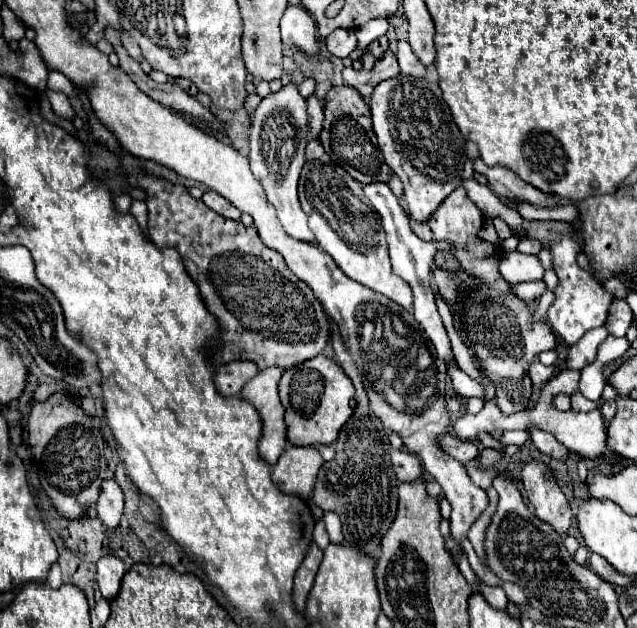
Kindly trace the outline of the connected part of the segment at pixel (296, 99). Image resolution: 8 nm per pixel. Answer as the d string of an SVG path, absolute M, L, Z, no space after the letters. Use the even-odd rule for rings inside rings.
M290 82L282 86L278 92L270 92L252 114L250 122L250 168L254 176L262 182L268 200L274 204L278 218L284 230L298 240L316 242L314 234L308 228L306 212L298 202L298 180L300 170L306 162L306 144L308 144L308 114L306 114L306 98L300 94L298 84Z

